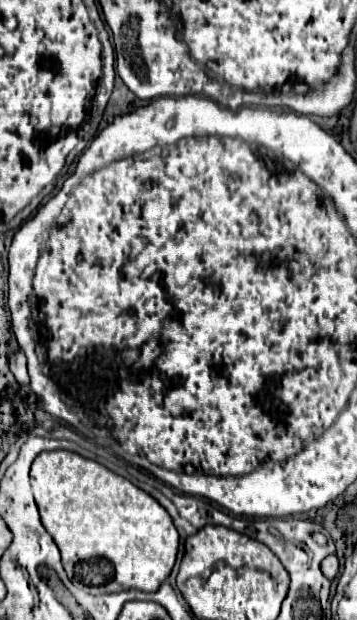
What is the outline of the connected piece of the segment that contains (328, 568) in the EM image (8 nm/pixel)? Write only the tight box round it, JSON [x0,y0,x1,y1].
[321,555,339,579]

